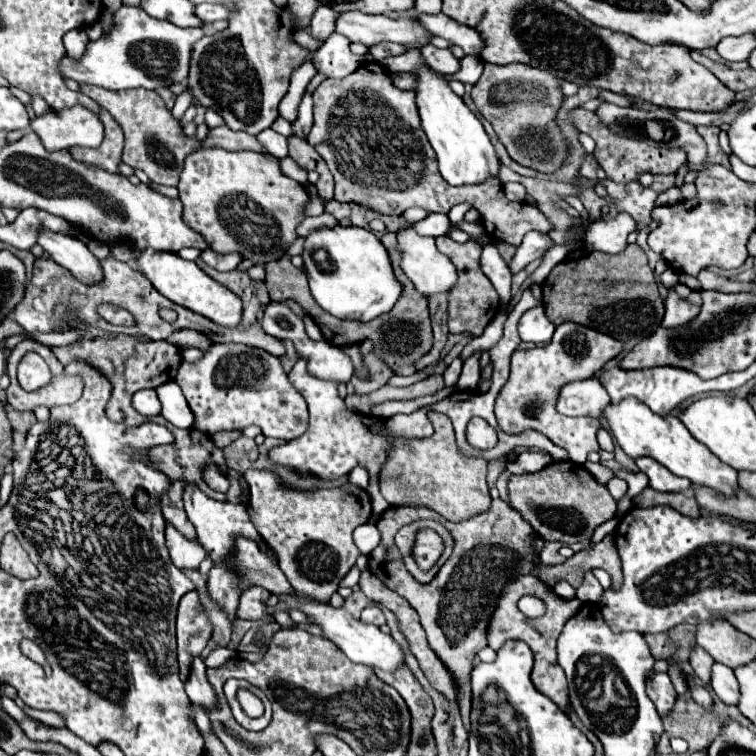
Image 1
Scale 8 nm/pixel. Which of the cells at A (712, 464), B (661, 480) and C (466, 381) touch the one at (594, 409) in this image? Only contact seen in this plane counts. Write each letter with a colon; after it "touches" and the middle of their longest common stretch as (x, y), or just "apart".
A: touches (605, 408)
B: apart
C: apart

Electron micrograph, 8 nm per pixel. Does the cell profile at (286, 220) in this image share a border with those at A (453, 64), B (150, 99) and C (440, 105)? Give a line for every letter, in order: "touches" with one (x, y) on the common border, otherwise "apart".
A: apart
B: touches (184, 163)
C: apart

